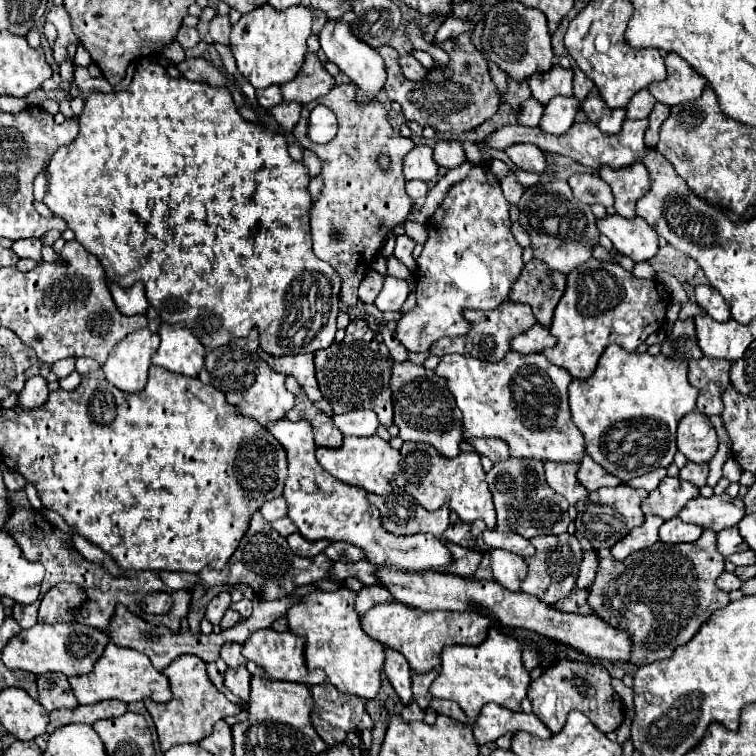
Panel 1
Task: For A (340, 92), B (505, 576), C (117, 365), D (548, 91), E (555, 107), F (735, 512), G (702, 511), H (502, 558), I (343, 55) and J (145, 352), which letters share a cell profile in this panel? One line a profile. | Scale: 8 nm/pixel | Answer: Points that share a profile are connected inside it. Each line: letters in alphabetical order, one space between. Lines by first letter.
A
B H
C J
D
E
F G
I

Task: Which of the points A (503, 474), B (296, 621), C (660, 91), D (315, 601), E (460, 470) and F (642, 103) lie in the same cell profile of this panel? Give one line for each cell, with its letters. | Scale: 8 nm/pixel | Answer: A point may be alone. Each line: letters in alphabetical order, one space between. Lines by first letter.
A
B D
C
E
F

